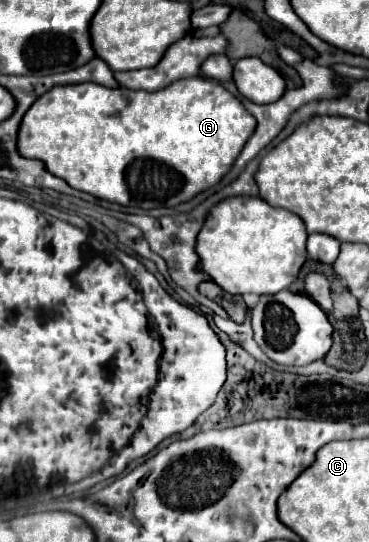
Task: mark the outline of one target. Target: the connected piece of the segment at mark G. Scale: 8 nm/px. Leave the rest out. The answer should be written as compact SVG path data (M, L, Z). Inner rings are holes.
M179 79L179 83L153 93L75 83L53 87L31 105L19 127L17 147L19 155L43 161L47 171L67 181L73 189L119 205L155 209L175 207L219 183L253 129L255 119L251 119L251 113L221 83L211 79Z

